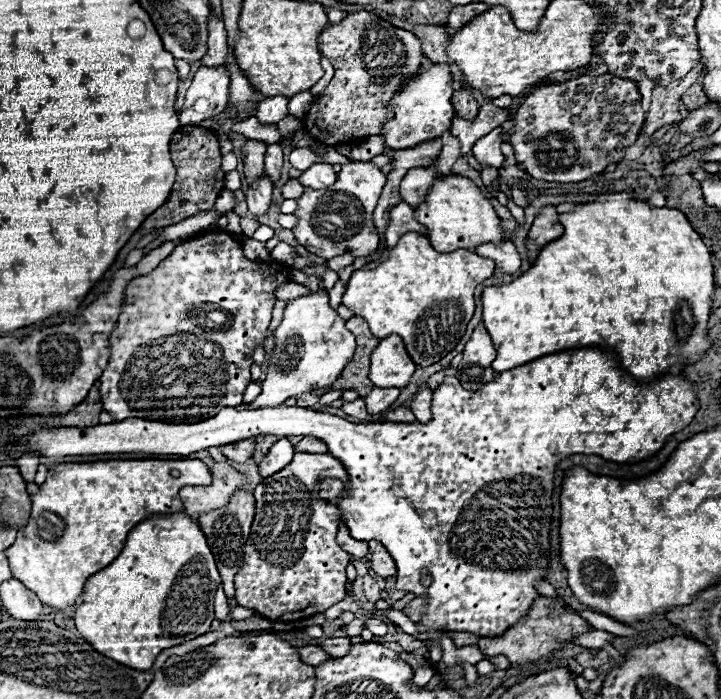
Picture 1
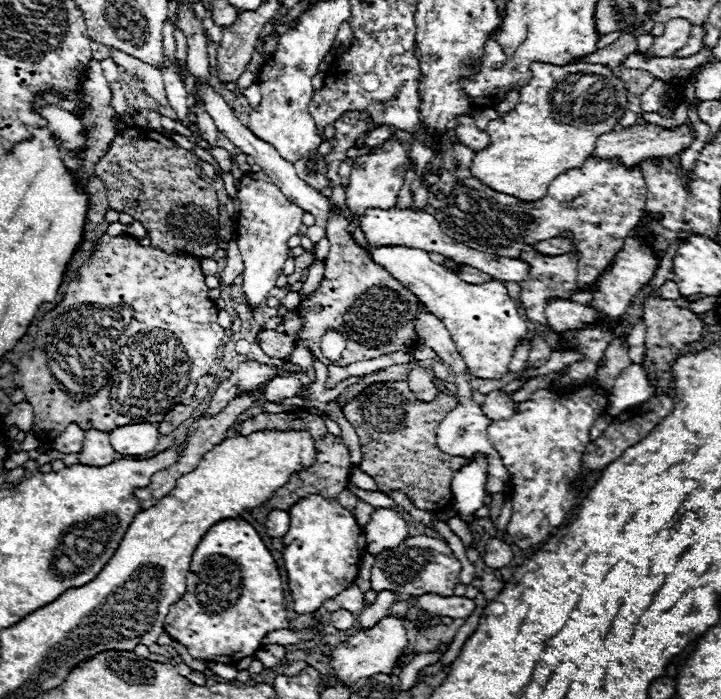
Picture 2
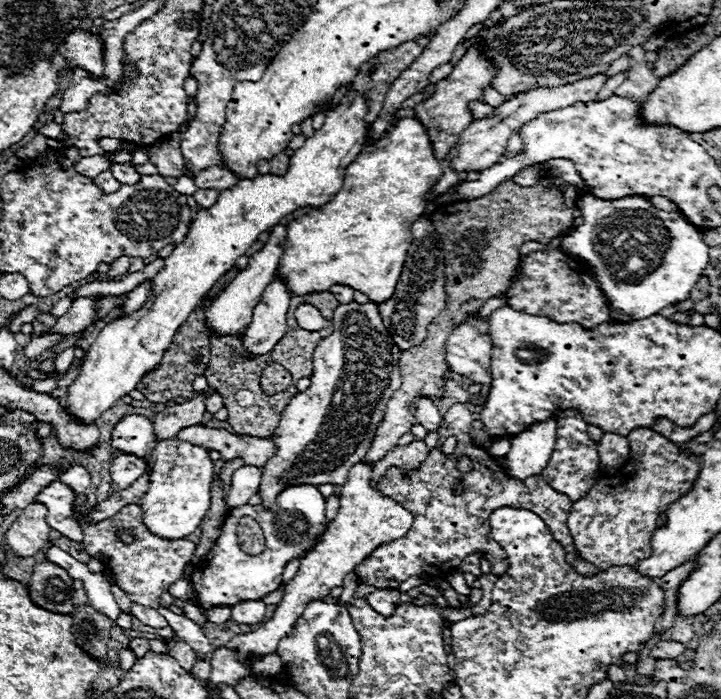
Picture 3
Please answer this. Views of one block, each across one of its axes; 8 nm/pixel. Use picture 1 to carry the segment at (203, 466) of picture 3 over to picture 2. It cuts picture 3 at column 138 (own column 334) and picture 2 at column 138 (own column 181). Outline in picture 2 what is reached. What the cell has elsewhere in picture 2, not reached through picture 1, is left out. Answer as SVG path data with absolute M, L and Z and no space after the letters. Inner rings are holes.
M128 424L112 430L108 436L118 454L140 456L156 448L160 432L154 424Z

